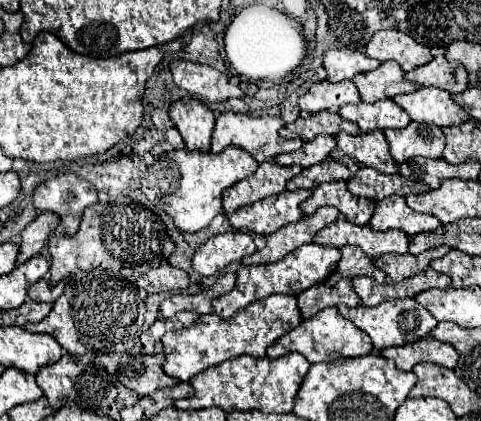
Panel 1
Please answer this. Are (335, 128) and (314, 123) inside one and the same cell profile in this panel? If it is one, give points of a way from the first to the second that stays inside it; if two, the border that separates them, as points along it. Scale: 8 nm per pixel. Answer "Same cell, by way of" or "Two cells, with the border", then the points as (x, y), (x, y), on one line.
Same cell, by way of (322, 129)

